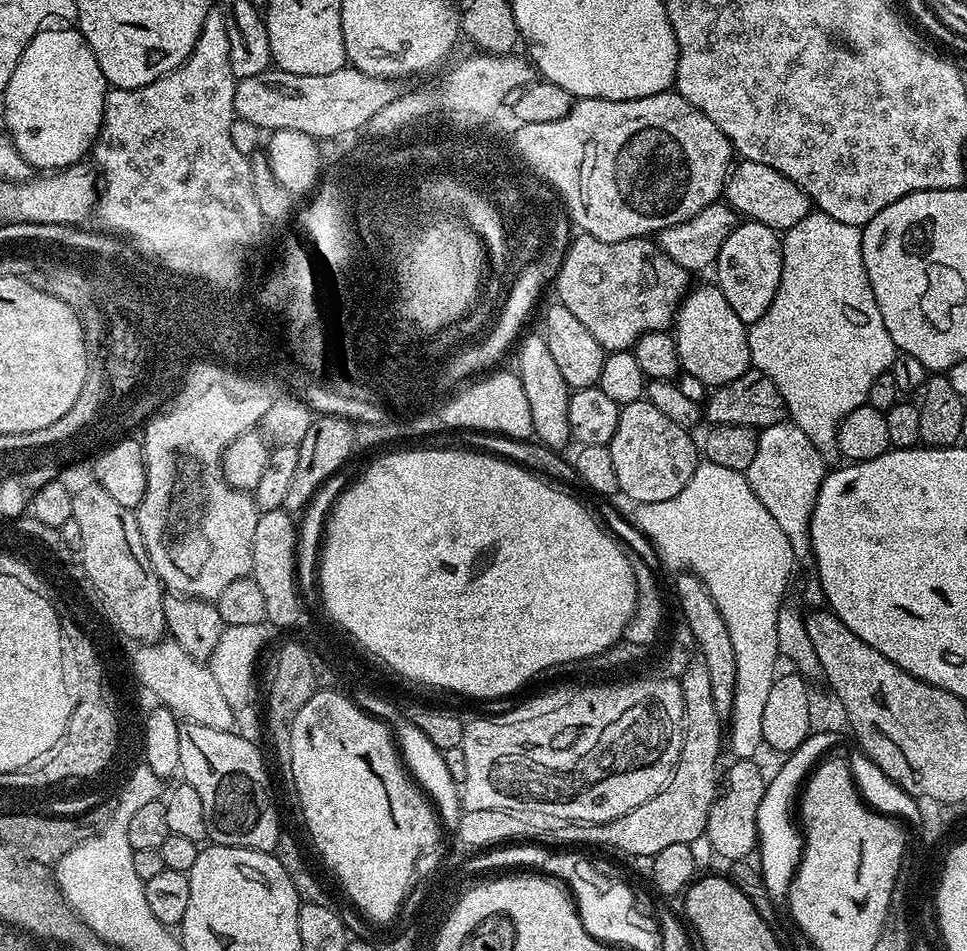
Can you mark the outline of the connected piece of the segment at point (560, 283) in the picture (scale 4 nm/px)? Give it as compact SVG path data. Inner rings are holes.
M577 235L572 240L561 270L554 281L559 303L577 316L578 322L598 338L605 353L635 349L638 338L647 332L662 332L673 327L680 303L690 291L690 272L671 260L655 239L602 242L593 236Z

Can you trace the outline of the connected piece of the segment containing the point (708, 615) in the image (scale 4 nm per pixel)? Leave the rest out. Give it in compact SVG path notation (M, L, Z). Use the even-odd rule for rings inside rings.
M691 574L677 576L680 577L676 580L676 600L680 603L681 614L684 615L681 616L683 623L688 624L690 630L693 631L696 639L695 647L698 651L700 650L698 652L699 659L703 660L706 670L710 670L710 695L714 697L714 710L718 710L718 714L722 718L731 717L734 692L738 682L738 662L734 662L734 646L730 642L730 630L726 630L726 622L722 622L722 614L718 614L718 606L714 606L714 598L710 598L704 583Z

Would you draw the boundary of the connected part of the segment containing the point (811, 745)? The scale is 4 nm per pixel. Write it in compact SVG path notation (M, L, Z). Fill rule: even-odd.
M834 733L809 734L802 742L802 746L798 746L783 757L784 765L773 776L771 773L768 780L762 798L762 806L758 806L758 834L760 835L758 867L772 901L787 901L788 888L791 886L796 868L800 864L802 832L797 821L796 824L792 821L792 812L794 816L794 809L798 804L798 793L810 773L815 769L818 761L827 753L824 751L837 740L838 736Z

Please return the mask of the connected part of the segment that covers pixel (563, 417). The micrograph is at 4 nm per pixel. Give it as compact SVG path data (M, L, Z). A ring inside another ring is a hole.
M543 335L527 336L523 337L522 343L519 345L518 353L520 352L520 357L517 358L517 366L515 365L515 367L518 369L518 375L522 382L522 390L526 390L526 399L530 402L532 430L535 439L543 447L549 450L564 450L560 448L566 447L572 440L572 435L570 434L570 410L568 409L570 389L566 378L562 378L562 373L558 371L558 366L555 364L552 355L550 355L550 350L546 346Z

